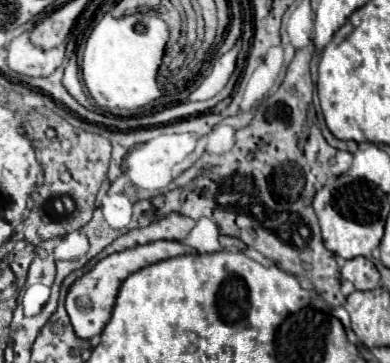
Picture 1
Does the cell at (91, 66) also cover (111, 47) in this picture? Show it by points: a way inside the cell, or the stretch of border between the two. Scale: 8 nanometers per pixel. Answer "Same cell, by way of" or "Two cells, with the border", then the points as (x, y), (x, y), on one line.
Same cell, by way of (103, 59)

